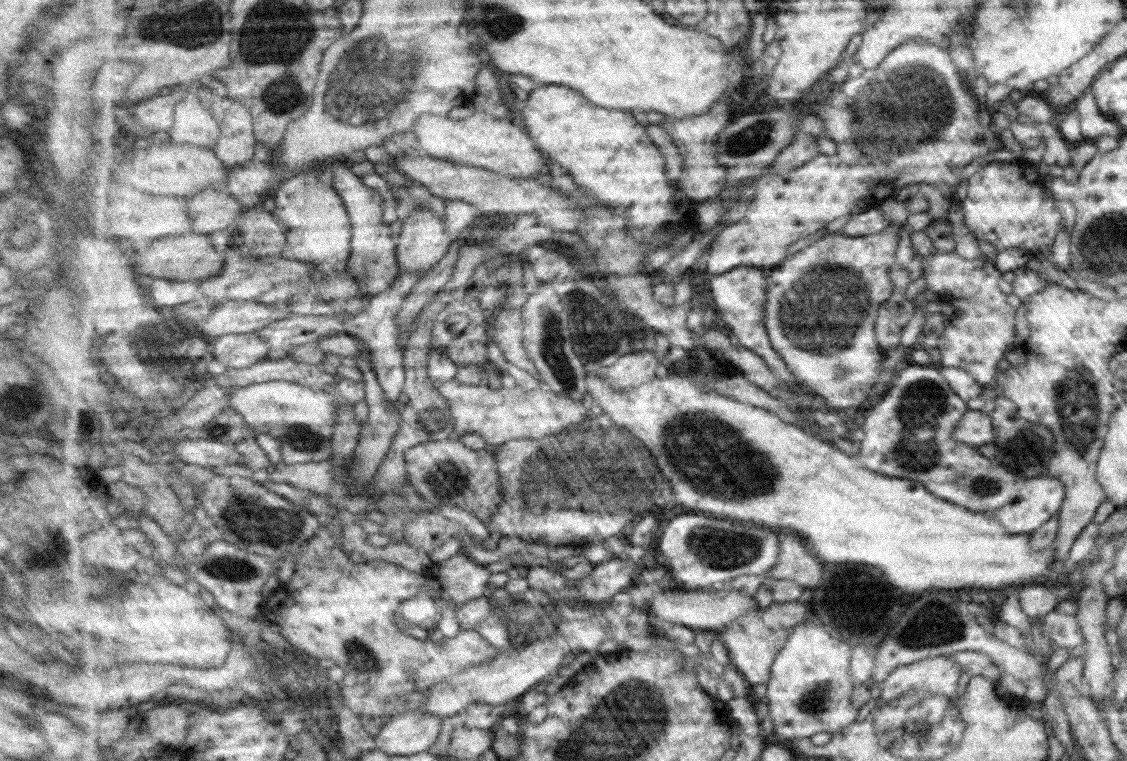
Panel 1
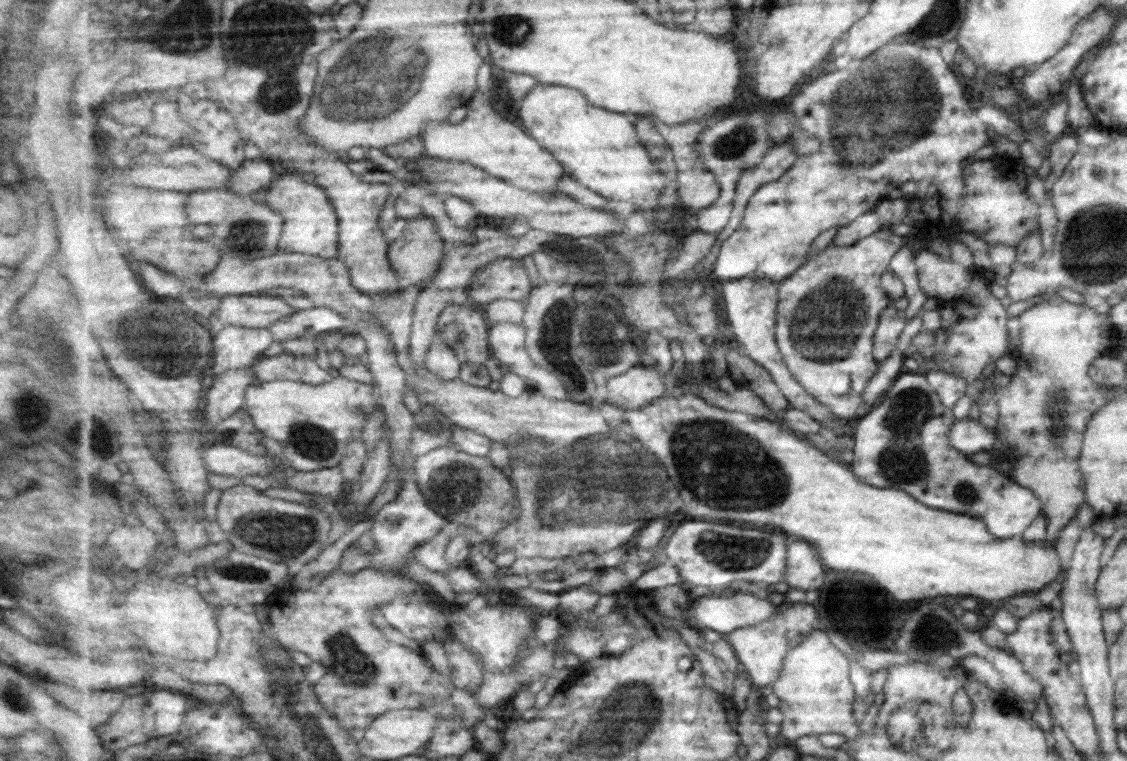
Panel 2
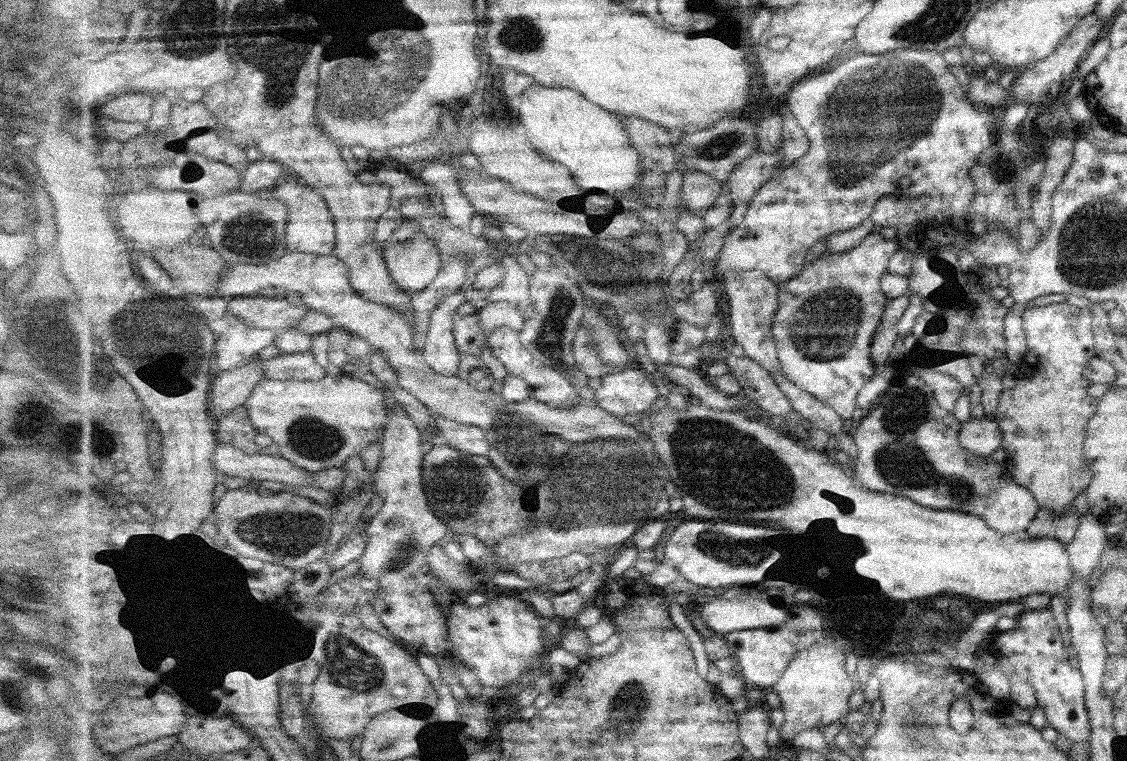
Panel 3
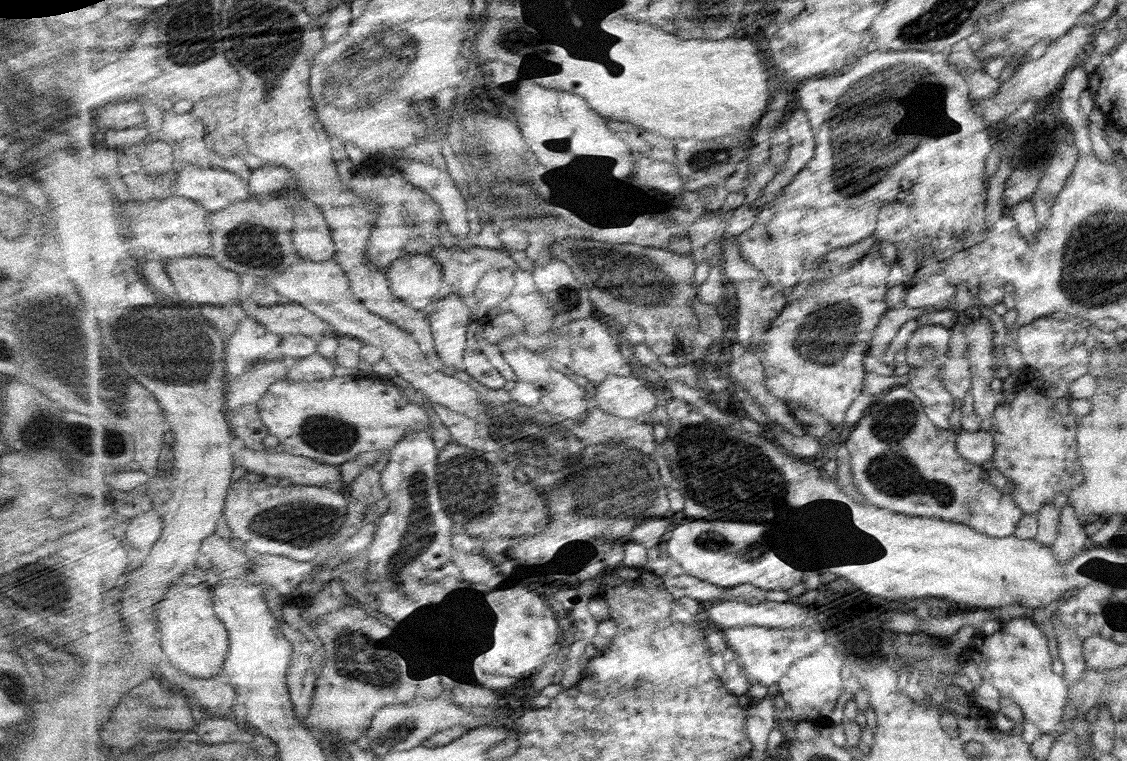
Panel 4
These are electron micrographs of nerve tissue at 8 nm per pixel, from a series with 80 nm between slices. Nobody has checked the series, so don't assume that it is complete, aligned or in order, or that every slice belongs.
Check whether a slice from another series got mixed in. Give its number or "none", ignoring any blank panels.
none

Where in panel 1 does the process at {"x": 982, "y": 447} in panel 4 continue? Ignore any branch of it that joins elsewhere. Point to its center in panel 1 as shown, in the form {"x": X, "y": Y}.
{"x": 978, "y": 429}

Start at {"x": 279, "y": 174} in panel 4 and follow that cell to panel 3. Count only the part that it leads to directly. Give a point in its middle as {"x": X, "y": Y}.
{"x": 264, "y": 174}

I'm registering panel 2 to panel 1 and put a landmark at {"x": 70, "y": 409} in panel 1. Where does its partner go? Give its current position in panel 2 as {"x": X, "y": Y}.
{"x": 81, "y": 411}

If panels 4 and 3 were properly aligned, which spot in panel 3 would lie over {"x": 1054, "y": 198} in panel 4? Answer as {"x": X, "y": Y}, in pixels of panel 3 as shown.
{"x": 1049, "y": 190}

